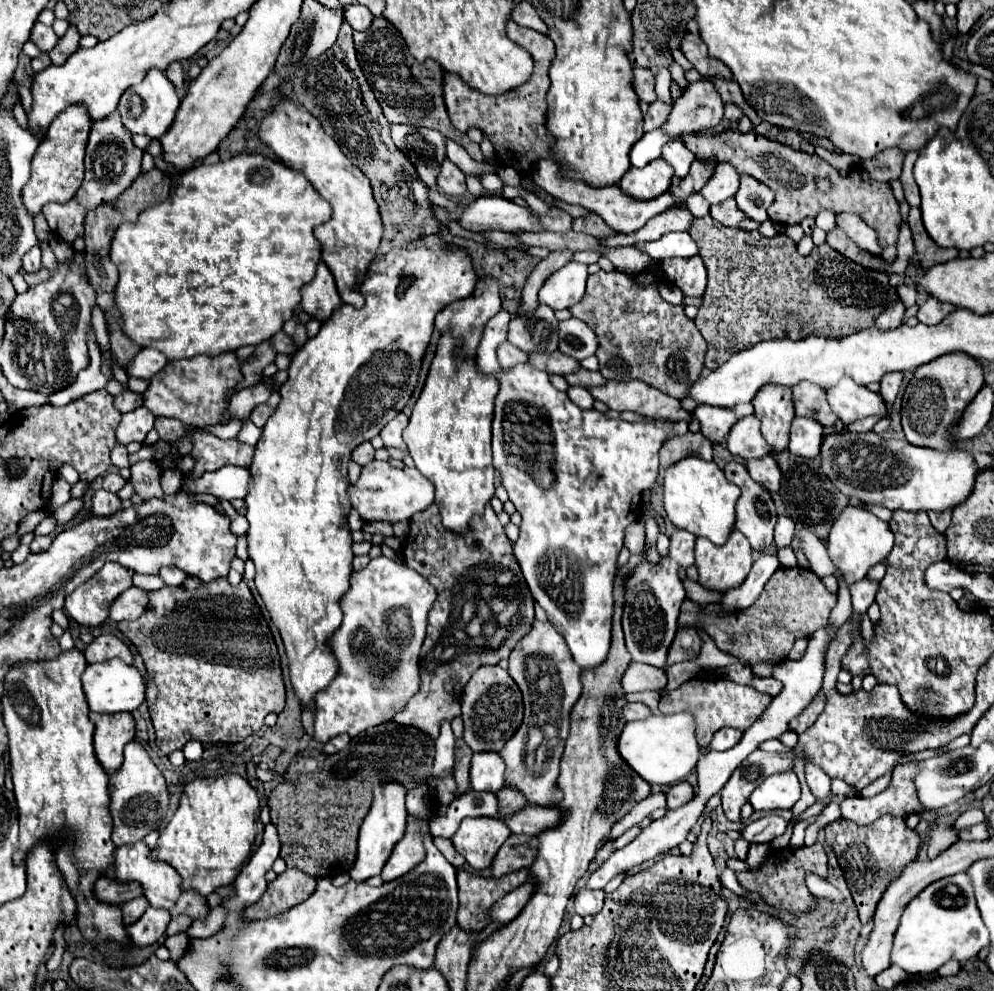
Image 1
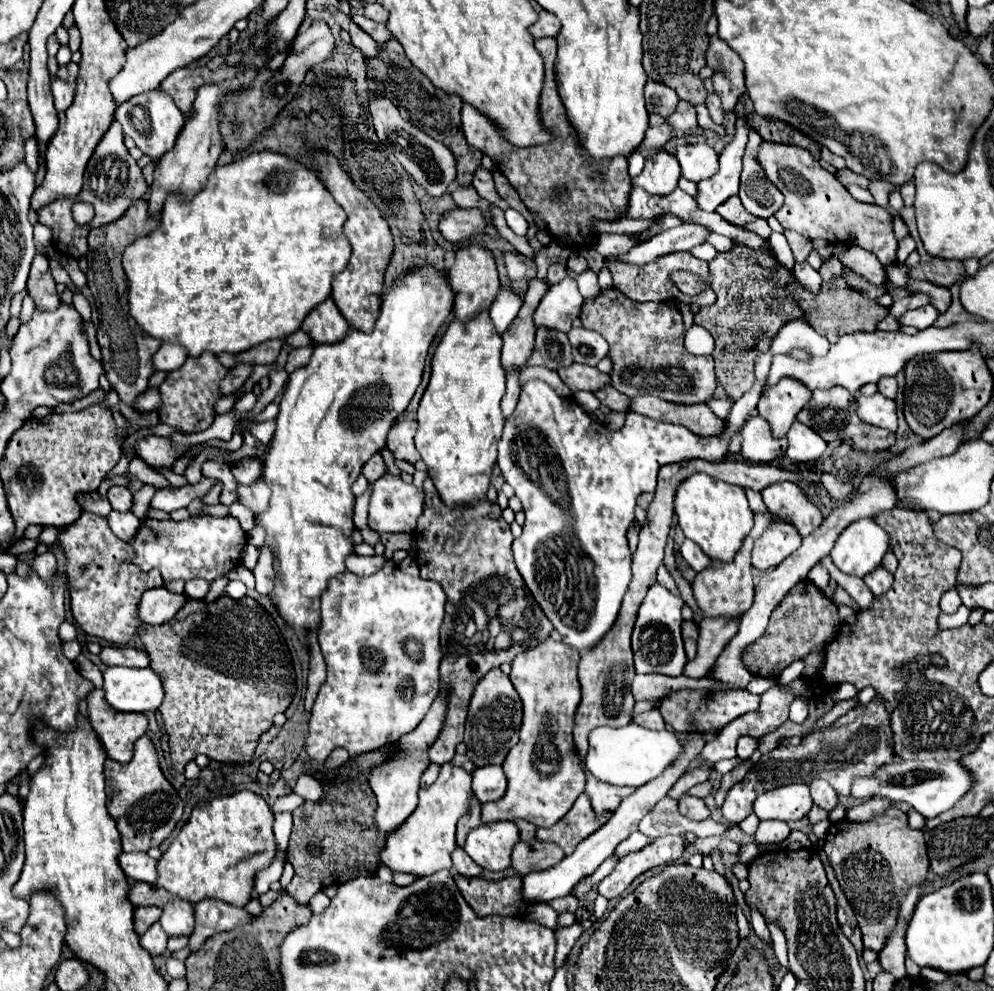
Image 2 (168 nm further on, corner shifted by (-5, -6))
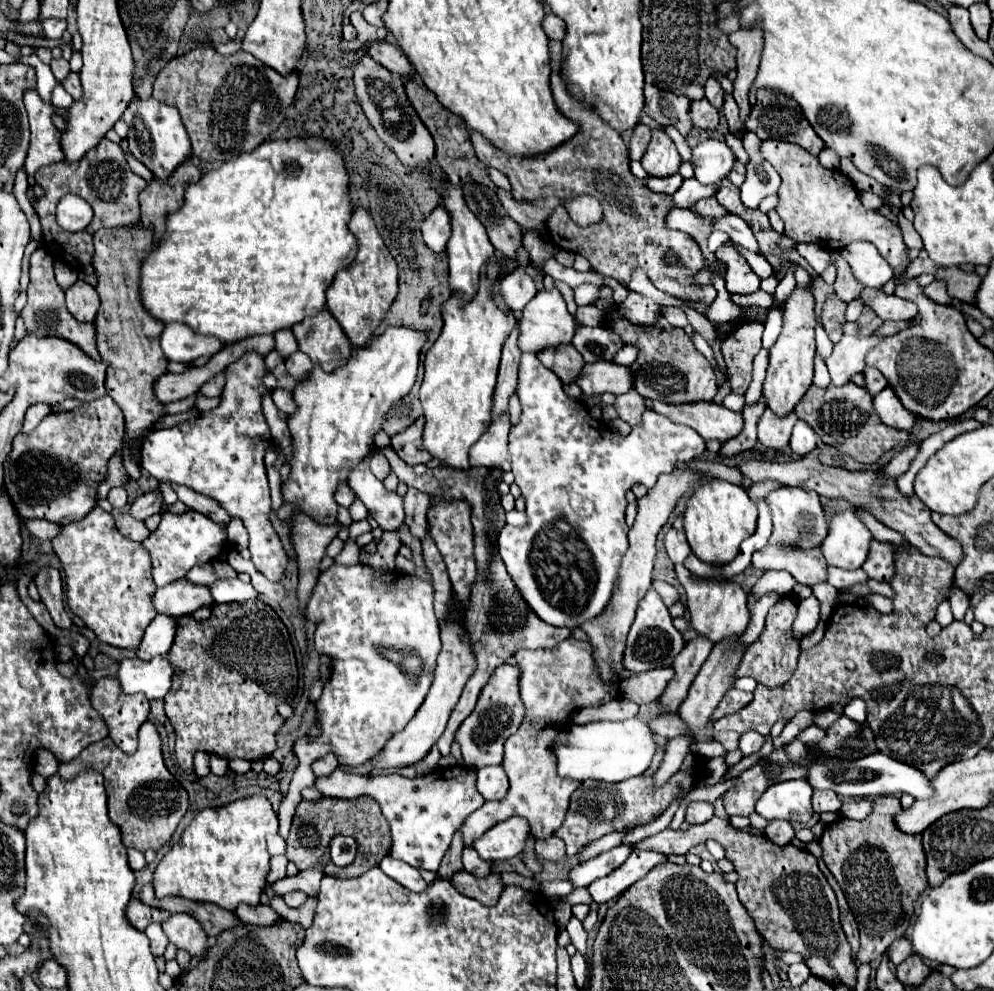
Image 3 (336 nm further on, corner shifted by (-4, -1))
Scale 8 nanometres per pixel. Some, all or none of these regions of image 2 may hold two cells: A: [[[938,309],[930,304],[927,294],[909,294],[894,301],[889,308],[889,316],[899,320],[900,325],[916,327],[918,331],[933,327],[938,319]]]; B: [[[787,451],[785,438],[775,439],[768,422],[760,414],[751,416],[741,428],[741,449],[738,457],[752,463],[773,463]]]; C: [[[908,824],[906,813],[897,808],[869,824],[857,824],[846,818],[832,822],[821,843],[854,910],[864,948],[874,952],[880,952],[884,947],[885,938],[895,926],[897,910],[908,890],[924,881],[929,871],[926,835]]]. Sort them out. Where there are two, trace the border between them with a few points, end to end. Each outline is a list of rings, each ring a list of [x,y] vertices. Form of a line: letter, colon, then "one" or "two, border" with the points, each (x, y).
A: two, border (929, 304), (927, 303), (907, 311), (898, 319)
B: one
C: one

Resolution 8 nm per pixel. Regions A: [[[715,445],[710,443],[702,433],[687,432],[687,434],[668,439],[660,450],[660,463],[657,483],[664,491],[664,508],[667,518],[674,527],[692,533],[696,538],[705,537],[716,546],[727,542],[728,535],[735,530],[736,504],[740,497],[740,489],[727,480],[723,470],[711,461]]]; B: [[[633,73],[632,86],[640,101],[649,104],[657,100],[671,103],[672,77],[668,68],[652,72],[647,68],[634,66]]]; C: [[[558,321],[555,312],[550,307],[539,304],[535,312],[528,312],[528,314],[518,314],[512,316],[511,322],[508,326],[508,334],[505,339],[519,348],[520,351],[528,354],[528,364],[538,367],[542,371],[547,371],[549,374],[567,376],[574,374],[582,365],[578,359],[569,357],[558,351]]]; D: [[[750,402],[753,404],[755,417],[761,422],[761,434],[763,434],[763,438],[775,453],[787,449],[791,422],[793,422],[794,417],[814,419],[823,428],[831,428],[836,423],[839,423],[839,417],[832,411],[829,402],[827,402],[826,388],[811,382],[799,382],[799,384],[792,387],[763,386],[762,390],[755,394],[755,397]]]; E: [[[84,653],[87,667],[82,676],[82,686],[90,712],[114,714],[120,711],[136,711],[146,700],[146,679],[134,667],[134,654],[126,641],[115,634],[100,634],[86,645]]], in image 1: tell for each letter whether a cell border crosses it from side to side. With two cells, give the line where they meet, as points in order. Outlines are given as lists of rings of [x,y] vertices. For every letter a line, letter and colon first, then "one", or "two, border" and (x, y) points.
A: two, border (710, 461), (695, 455), (680, 458), (664, 472), (662, 484)
B: two, border (654, 72), (655, 92), (658, 99)
C: two, border (557, 350), (547, 353), (528, 354)
D: two, border (792, 387), (791, 397), (794, 416)
E: two, border (88, 664), (109, 660), (113, 657), (119, 657), (125, 662), (132, 664)

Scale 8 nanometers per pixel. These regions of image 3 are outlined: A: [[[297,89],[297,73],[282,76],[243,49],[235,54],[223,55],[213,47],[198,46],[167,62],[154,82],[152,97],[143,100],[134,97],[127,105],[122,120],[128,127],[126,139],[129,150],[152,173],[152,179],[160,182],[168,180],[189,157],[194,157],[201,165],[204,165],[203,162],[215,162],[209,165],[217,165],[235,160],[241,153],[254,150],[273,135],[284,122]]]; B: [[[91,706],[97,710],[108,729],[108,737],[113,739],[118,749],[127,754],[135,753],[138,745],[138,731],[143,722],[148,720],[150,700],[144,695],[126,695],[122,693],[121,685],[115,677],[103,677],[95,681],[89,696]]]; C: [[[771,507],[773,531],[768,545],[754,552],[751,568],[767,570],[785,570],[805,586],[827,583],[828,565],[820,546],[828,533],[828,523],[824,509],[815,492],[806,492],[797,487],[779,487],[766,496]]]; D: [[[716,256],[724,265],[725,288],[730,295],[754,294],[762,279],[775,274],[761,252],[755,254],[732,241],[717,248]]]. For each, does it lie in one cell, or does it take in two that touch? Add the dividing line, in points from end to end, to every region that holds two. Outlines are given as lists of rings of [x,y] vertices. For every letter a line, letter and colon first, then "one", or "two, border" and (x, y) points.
A: two, border (151, 97), (176, 109), (189, 138), (194, 156)
B: one
C: two, border (768, 545), (782, 543), (802, 548), (819, 547)
D: two, border (727, 244), (732, 245), (744, 257), (748, 265), (762, 278)

